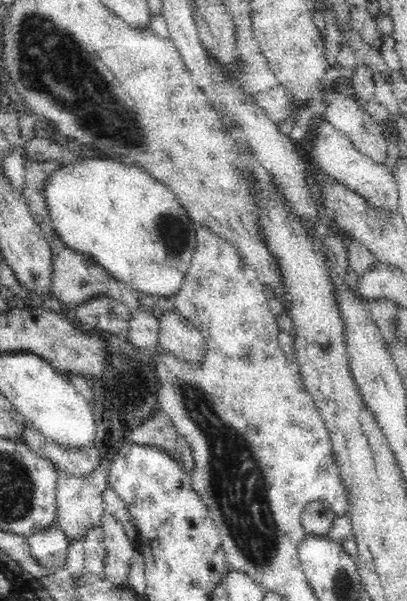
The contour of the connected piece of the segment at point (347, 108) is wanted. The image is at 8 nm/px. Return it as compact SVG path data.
M333 94L324 110L326 120L342 133L359 154L382 166L391 166L387 141L376 119L358 107L350 95Z

